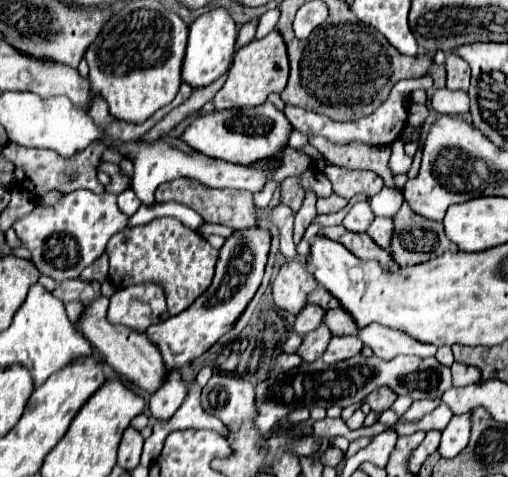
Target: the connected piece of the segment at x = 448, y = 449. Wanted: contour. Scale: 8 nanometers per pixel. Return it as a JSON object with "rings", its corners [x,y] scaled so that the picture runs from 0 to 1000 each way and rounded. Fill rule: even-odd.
{"rings":[[[923,866],[888,878],[880,899],[868,908],[864,954],[872,962],[892,962],[919,937],[919,929],[923,929]]]}

